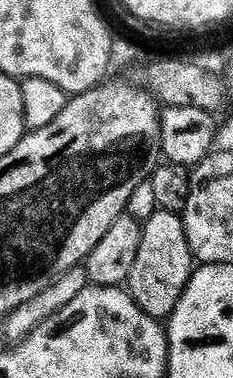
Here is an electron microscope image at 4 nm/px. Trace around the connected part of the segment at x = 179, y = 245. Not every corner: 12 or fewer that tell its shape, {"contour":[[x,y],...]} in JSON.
{"contour":[[157,211],[142,225],[128,292],[169,318],[194,274],[186,222]]}

